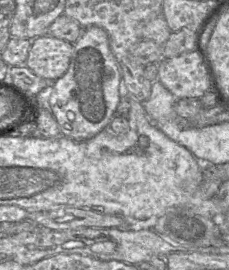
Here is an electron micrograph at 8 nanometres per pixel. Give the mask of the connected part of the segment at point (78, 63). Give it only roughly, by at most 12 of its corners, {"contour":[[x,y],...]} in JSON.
{"contour":[[101,27],[84,28],[44,103],[61,135],[109,125],[126,93]]}

